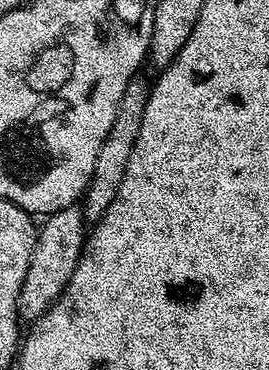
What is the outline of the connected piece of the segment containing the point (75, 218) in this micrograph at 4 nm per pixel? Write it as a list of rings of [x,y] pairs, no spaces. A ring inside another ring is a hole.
[[[79,206],[52,212],[38,225],[33,258],[29,258],[29,270],[25,282],[21,282],[19,295],[19,315],[24,321],[34,322],[51,309],[55,299],[65,290],[69,278],[73,278],[73,270],[77,270],[88,235],[89,224],[83,219],[83,210]]]

